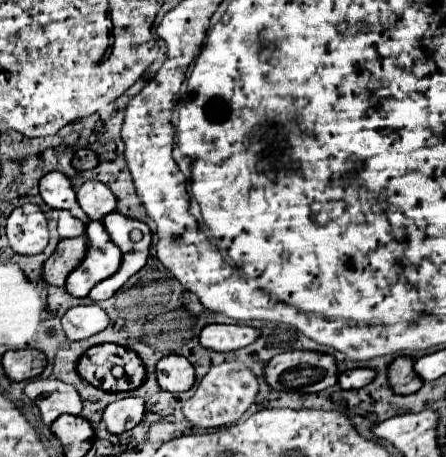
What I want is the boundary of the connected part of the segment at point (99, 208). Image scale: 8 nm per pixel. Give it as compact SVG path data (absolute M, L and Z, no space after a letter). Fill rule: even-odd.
M98 179L84 181L76 195L78 195L78 203L80 203L82 211L90 219L100 221L100 219L104 219L108 213L112 213L116 209L114 193L108 189L108 185L104 185Z

